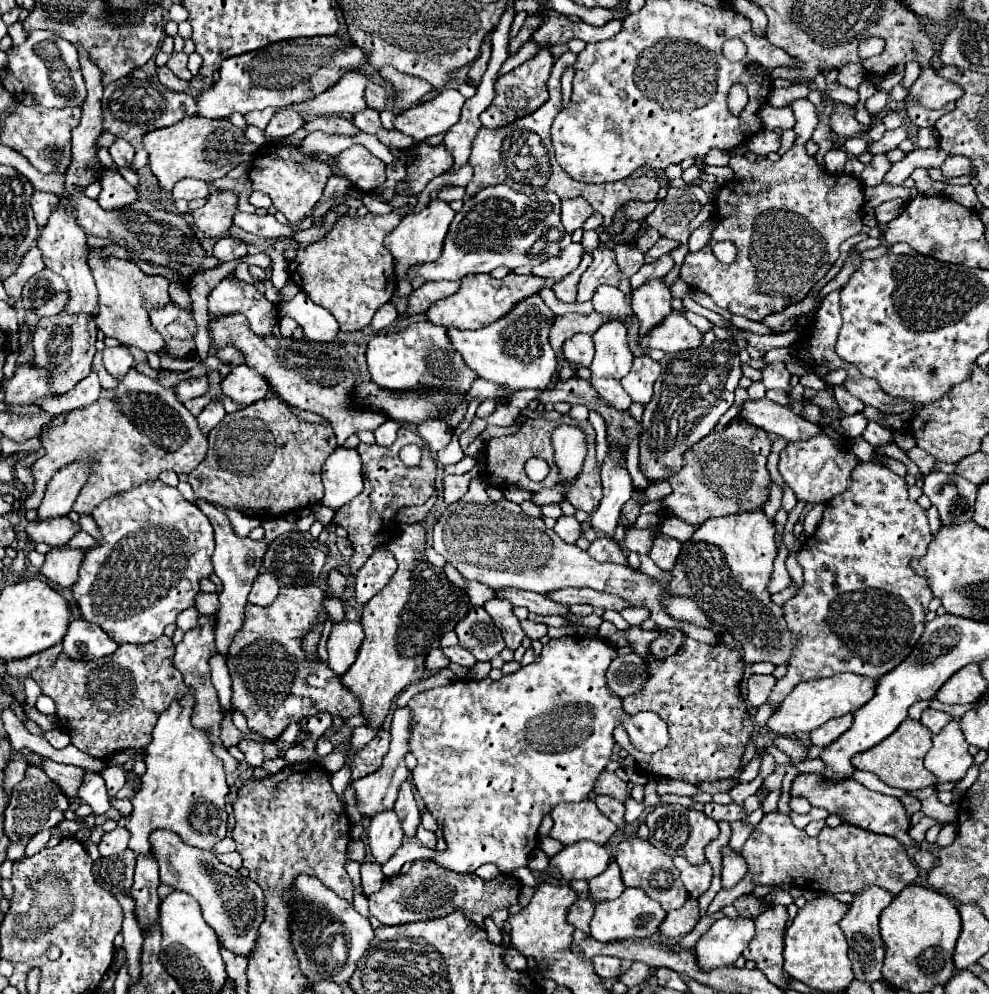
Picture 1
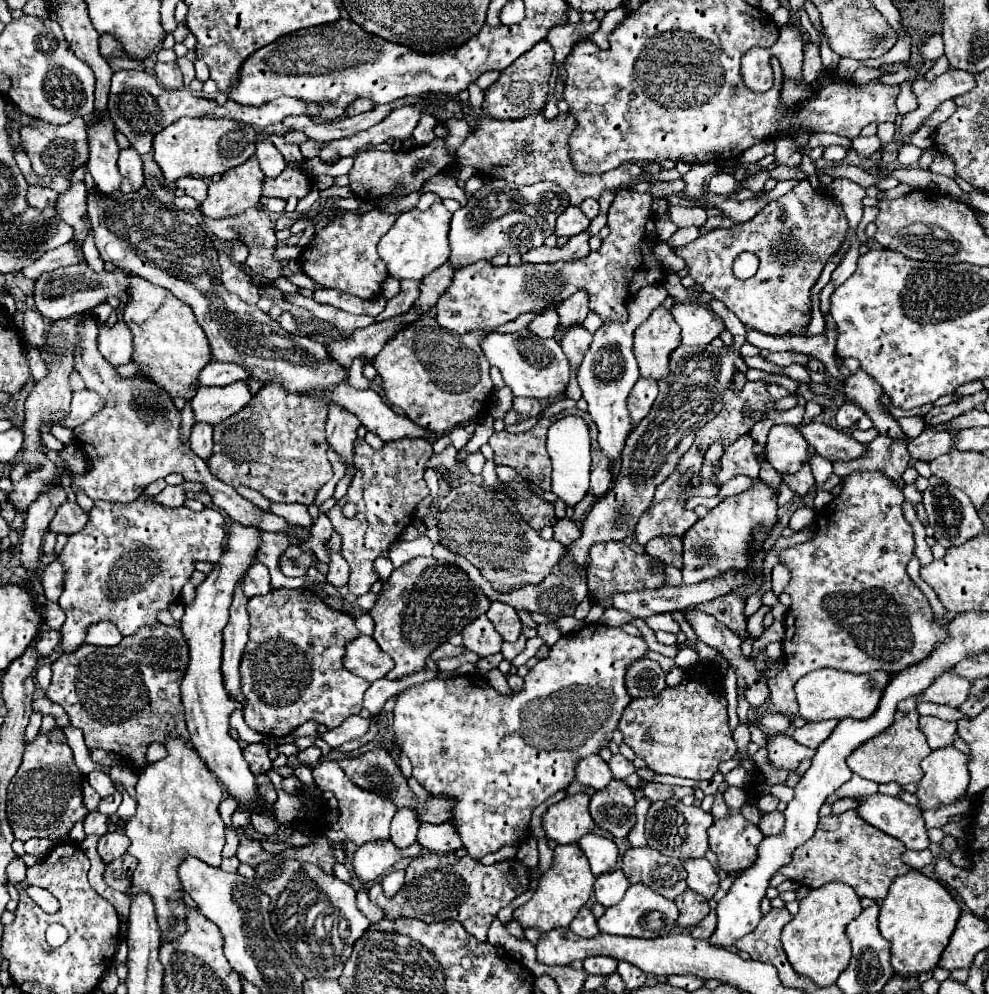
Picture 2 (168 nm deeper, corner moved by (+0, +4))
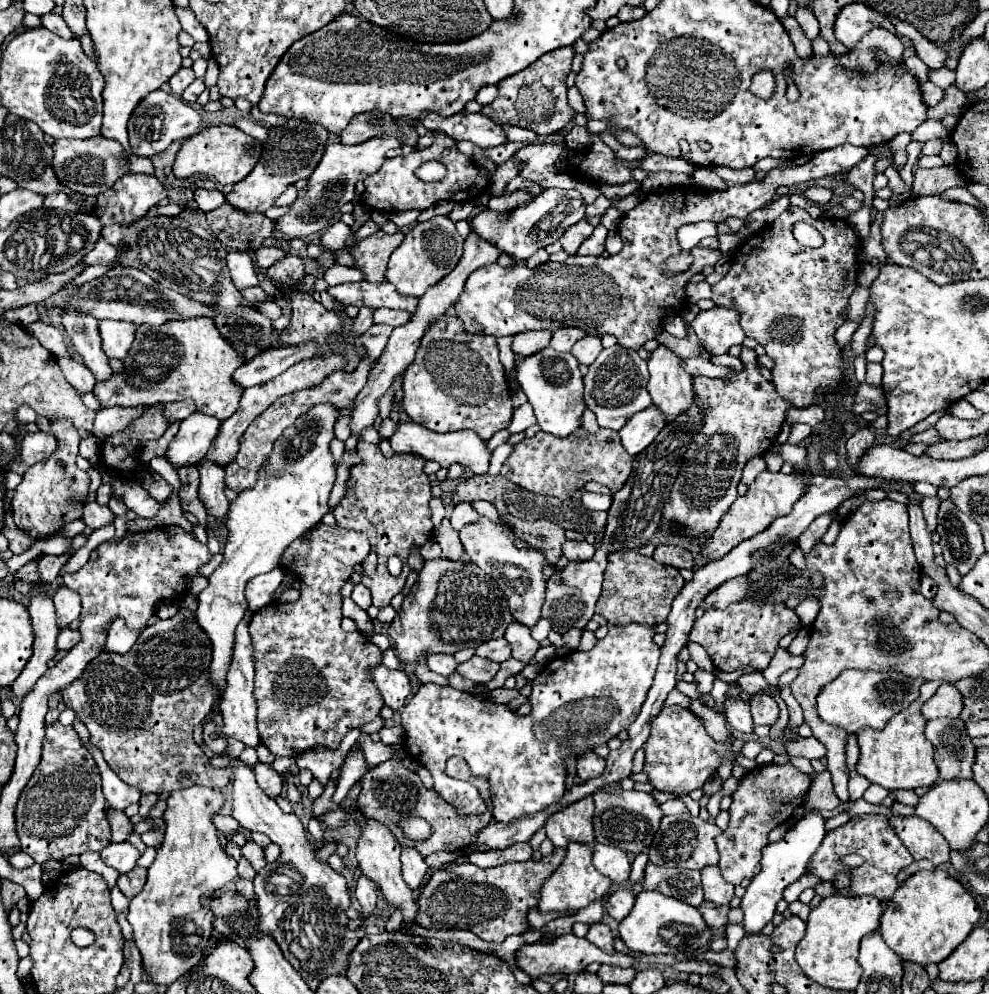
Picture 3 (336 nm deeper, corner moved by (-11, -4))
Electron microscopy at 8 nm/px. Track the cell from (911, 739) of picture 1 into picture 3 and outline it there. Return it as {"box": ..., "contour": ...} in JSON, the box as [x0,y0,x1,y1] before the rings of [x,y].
{"box":[857,681,941,791],"contour":[[[925,681],[921,685],[921,695],[913,705],[903,709],[901,713],[893,715],[891,721],[875,731],[871,727],[863,727],[857,731],[857,743],[861,749],[859,761],[857,761],[857,773],[867,777],[871,783],[877,783],[889,791],[897,789],[917,789],[933,785],[939,777],[939,771],[933,763],[933,747],[929,745],[925,737],[925,717],[921,715],[921,705],[937,691],[941,681]]]}

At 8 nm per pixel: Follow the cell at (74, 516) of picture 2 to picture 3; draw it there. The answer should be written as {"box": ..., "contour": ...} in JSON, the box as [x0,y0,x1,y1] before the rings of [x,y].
{"box":[81,501,115,529],"contour":[[[91,501],[91,503],[85,503],[81,519],[87,523],[89,529],[101,529],[113,523],[115,513],[109,509],[109,505],[99,505],[97,501]]]}

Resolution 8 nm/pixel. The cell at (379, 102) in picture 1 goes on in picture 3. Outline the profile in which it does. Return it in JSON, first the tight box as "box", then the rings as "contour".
{"box":[339,111,419,145],"contour":[[[367,111],[355,115],[345,131],[339,135],[341,143],[345,145],[357,145],[373,137],[397,137],[401,145],[415,145],[419,135],[401,135],[401,127],[395,123],[395,119],[389,113],[383,111]]]}

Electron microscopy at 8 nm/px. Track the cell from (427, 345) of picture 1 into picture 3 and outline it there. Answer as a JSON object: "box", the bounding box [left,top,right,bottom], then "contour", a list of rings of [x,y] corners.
{"box":[403,315,513,441],"contour":[[[443,315],[441,319],[433,321],[433,325],[425,331],[415,361],[405,369],[403,391],[405,391],[405,399],[403,399],[405,413],[415,423],[435,433],[473,429],[481,439],[489,441],[493,433],[507,429],[511,423],[513,405],[511,405],[509,385],[505,379],[505,369],[499,361],[499,349],[495,345],[495,337],[467,333],[463,329],[463,321],[455,315]]]}

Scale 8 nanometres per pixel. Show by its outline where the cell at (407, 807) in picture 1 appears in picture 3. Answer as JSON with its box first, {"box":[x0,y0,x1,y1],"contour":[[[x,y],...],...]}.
{"box":[401,847,427,889],"contour":[[[407,847],[401,851],[401,873],[403,873],[403,879],[405,883],[411,887],[411,889],[417,889],[423,879],[425,879],[425,873],[427,873],[427,863],[423,861],[421,853],[417,853],[417,849],[413,847]]]}

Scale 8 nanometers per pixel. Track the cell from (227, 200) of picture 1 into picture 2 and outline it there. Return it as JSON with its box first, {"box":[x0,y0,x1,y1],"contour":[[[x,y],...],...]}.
{"box":[200,157,264,219],"contour":[[[254,157],[226,171],[220,181],[210,183],[208,197],[200,205],[200,211],[208,219],[224,219],[244,213],[250,207],[260,205],[264,173]]]}

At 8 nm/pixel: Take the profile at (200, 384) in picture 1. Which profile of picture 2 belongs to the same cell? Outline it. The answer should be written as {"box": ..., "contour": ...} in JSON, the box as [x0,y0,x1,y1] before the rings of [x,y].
{"box":[198,361,248,387],"contour":[[[212,361],[210,365],[206,365],[198,375],[198,383],[206,385],[206,387],[230,385],[240,379],[248,379],[248,373],[244,369],[240,369],[234,363],[218,363],[218,361]]]}

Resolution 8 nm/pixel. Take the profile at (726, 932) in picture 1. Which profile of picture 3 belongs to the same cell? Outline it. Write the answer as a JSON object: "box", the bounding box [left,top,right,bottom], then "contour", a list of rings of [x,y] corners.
{"box":[741,811,825,935],"contour":[[[811,811],[805,819],[801,819],[799,823],[795,823],[787,835],[783,837],[783,841],[777,843],[769,843],[763,849],[763,857],[761,857],[761,871],[753,877],[751,885],[747,887],[745,897],[741,899],[741,909],[745,913],[745,933],[747,935],[755,935],[759,933],[775,915],[775,907],[777,903],[783,899],[783,891],[787,885],[795,883],[807,867],[807,861],[811,859],[811,855],[817,851],[817,847],[821,845],[825,837],[825,819],[817,813]]]}

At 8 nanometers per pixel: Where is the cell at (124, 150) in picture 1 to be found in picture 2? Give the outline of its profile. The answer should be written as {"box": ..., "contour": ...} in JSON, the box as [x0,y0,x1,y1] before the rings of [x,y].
{"box":[114,147,144,197],"contour":[[[132,147],[120,151],[118,169],[120,169],[124,179],[122,179],[122,189],[118,193],[114,193],[114,197],[120,197],[124,193],[132,193],[138,187],[142,187],[142,183],[144,183],[144,177],[142,177],[142,159],[140,159],[140,155]]]}

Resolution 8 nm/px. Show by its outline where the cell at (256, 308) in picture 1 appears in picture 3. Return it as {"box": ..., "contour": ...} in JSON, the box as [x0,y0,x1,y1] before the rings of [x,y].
{"box":[227,253,257,289],"contour":[[[227,253],[227,269],[237,289],[257,285],[257,273],[249,253]]]}

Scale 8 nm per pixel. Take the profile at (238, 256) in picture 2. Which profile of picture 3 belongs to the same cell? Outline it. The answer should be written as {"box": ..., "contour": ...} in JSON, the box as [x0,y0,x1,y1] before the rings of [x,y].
{"box":[255,247,287,269],"contour":[[[263,247],[263,249],[257,249],[255,251],[255,263],[257,267],[261,269],[269,269],[271,265],[275,265],[279,259],[283,259],[287,253],[283,249],[277,249],[277,247]]]}

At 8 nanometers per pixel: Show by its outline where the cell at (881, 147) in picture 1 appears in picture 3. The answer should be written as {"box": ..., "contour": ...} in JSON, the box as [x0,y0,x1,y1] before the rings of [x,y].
{"box":[843,155,875,205],"contour":[[[869,155],[865,157],[865,161],[857,163],[849,173],[847,177],[843,177],[843,183],[855,187],[855,189],[861,189],[865,193],[865,199],[867,205],[873,203],[873,177],[875,177],[875,155]]]}

